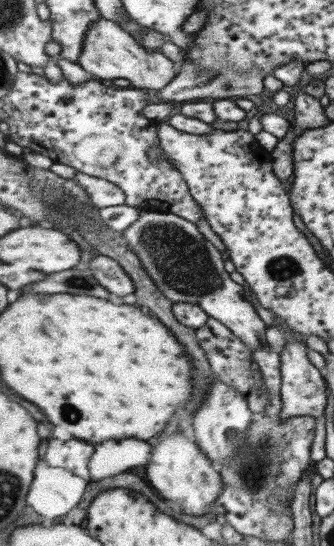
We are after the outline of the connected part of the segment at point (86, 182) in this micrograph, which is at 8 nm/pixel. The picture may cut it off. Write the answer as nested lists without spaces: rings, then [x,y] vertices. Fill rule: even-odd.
[[[53,164],[49,170],[65,180],[73,180],[87,194],[89,202],[95,208],[107,208],[107,206],[117,206],[117,204],[124,203],[124,192],[107,180],[85,176],[65,164]]]

